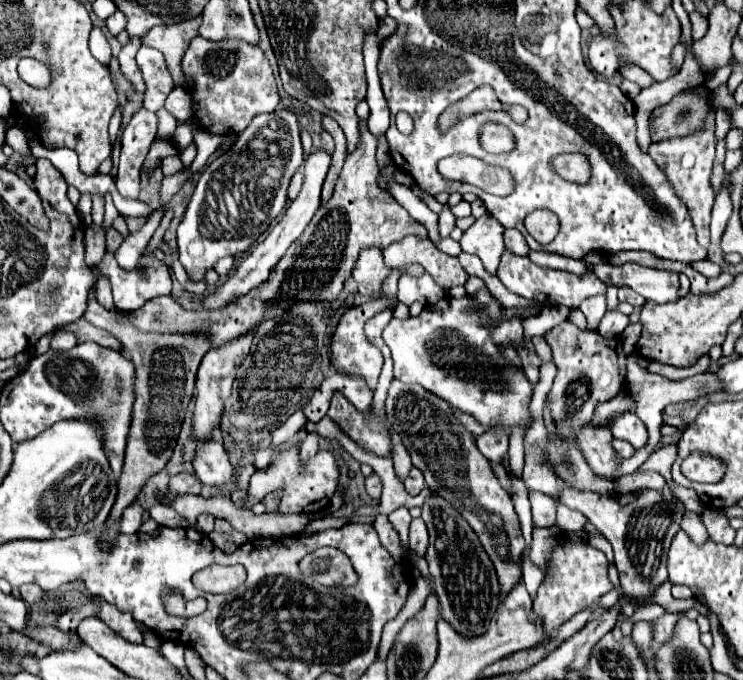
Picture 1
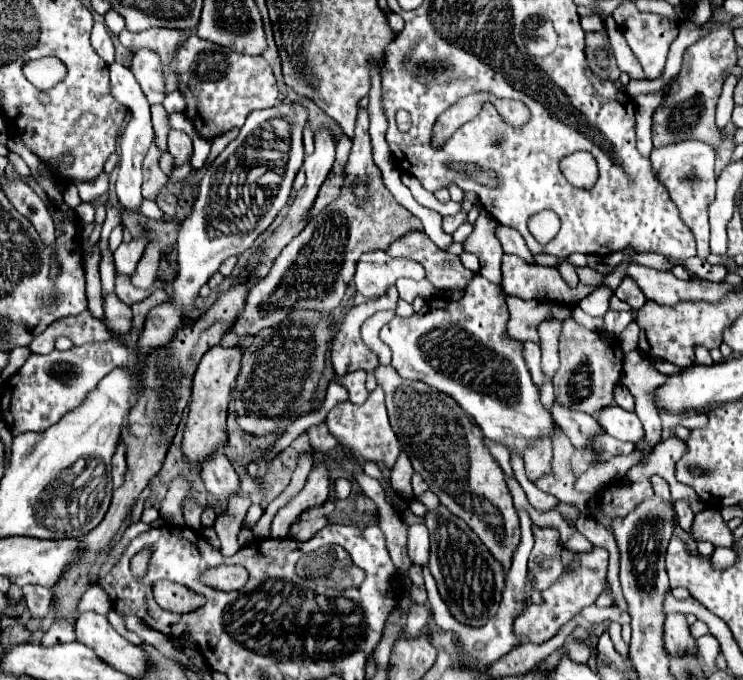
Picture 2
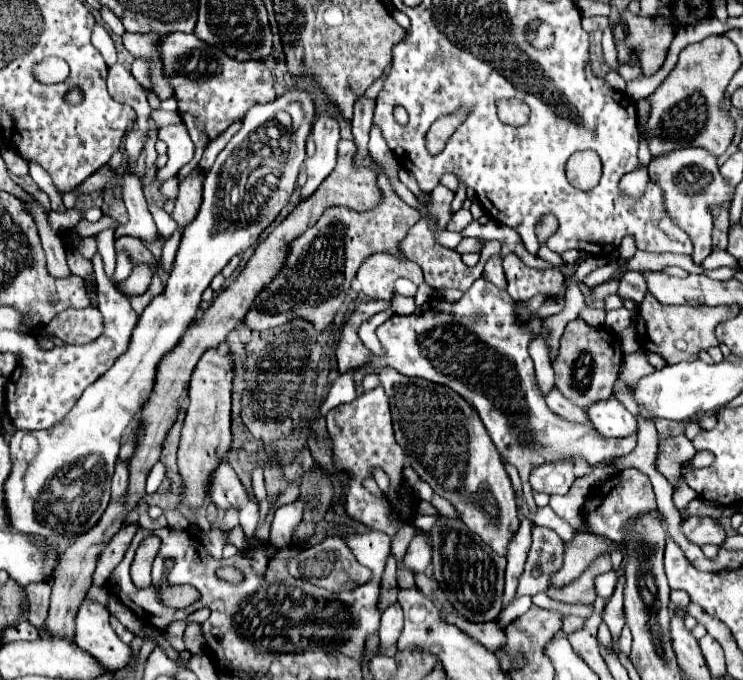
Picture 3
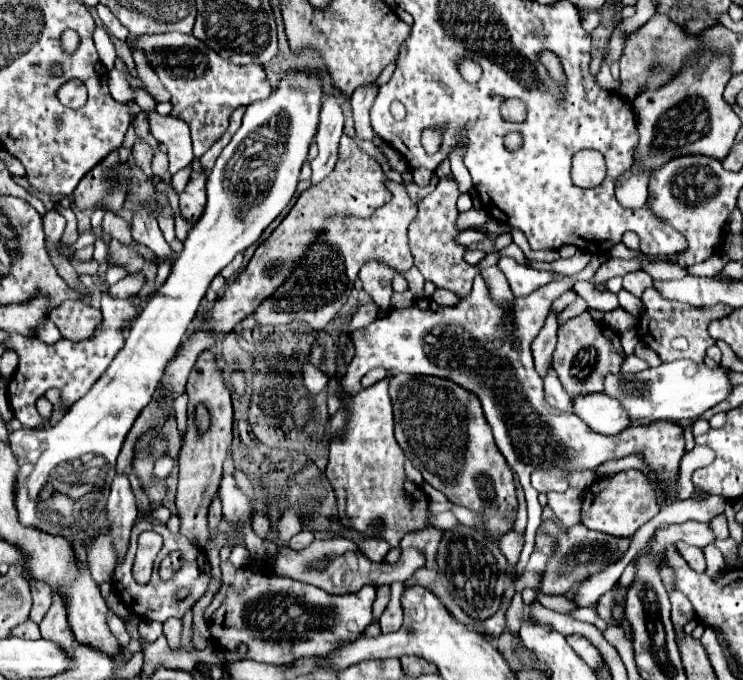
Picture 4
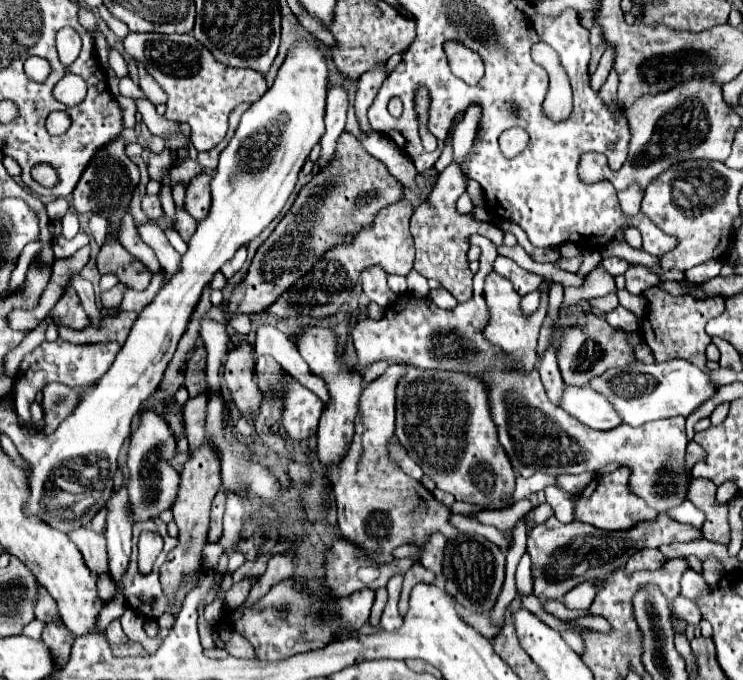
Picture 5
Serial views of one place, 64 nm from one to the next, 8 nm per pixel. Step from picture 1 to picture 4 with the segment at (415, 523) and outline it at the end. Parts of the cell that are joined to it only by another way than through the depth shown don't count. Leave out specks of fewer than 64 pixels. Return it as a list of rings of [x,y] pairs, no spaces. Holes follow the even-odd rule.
[[[406,548],[402,550],[400,554],[400,560],[390,566],[390,564],[380,564],[380,568],[388,568],[388,572],[384,572],[384,582],[386,584],[392,584],[392,582],[406,582],[416,570],[424,568],[426,566],[426,556],[420,548]]]

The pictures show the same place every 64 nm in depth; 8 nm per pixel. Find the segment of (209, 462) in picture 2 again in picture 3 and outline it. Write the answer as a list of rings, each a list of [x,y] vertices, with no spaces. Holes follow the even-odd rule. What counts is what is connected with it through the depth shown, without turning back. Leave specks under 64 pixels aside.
[[[220,462],[216,466],[216,472],[208,484],[208,494],[212,502],[222,510],[244,508],[244,504],[248,504],[246,488],[228,462]]]

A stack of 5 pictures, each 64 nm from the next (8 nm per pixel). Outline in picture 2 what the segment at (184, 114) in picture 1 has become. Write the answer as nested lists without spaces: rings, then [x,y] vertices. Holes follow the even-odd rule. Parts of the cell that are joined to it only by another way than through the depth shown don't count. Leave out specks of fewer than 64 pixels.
[[[174,90],[174,92],[170,92],[168,96],[166,96],[166,100],[164,100],[164,108],[166,108],[166,112],[180,112],[180,114],[184,114],[184,110],[186,110],[186,102],[184,102],[184,98],[182,98],[182,94],[180,94],[180,90]]]

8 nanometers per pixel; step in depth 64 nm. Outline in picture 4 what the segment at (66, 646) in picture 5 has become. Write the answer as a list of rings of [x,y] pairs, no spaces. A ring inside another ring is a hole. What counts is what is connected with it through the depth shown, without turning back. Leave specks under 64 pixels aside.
[[[54,594],[50,610],[46,612],[44,620],[40,622],[40,632],[42,632],[42,638],[60,644],[64,650],[72,648],[74,634],[68,624],[68,612],[66,612],[66,604],[64,604],[62,596]]]

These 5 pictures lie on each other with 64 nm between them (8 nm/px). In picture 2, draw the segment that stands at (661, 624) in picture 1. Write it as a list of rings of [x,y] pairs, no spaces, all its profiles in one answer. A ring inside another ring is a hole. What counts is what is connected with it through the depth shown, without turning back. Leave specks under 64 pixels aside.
[[[666,614],[664,622],[664,648],[672,654],[684,654],[686,650],[692,650],[694,638],[690,636],[686,616],[684,614]]]

